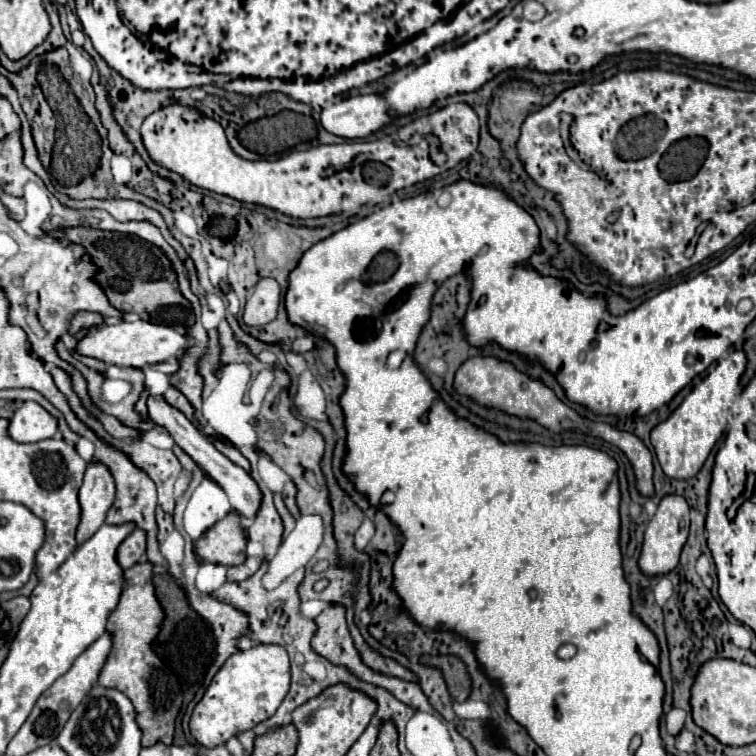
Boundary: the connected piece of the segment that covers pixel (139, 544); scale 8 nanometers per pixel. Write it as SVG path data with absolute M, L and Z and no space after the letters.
M132 530L128 538L118 546L116 550L116 562L120 568L130 568L136 562L144 560L144 532L142 530Z

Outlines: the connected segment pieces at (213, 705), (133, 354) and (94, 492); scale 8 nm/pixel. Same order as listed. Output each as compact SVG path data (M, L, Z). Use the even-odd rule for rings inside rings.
M258 644L244 652L234 652L216 672L202 700L190 716L190 734L204 748L226 744L232 736L268 720L284 700L290 688L290 662L282 646Z
M144 320L134 322L118 322L118 324L104 324L100 328L90 330L84 338L80 338L74 346L74 352L82 356L90 356L114 366L132 366L142 368L146 364L164 362L168 358L178 358L182 350L188 346L187 327L180 325L160 326L150 324Z
M88 464L84 484L78 492L80 524L76 528L76 542L86 542L106 520L106 514L114 502L114 478L106 466Z

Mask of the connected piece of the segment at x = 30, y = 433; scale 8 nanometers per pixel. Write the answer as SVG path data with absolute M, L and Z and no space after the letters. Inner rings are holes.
M22 402L8 424L8 436L16 442L40 442L52 438L56 432L56 418L36 402Z

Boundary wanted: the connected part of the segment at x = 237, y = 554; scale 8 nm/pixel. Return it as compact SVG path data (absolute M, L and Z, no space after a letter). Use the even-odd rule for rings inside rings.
M230 512L194 542L194 552L202 562L238 566L246 560L246 534L240 516Z

